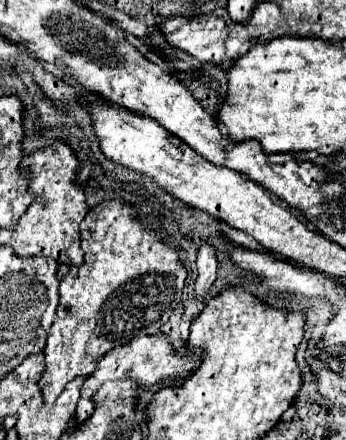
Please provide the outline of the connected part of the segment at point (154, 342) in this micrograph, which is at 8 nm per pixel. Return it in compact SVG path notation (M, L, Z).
M157 333L157 335L151 335L151 337L137 337L133 339L131 343L123 345L123 347L115 347L113 351L109 351L99 363L97 363L97 369L93 375L89 375L81 387L81 399L77 403L77 415L75 415L75 421L77 423L85 423L89 419L89 415L93 415L93 409L95 409L95 401L93 395L99 391L99 387L105 383L105 381L115 381L115 379L131 379L135 383L139 383L141 389L149 389L153 387L155 383L167 379L167 377L173 377L173 375L181 375L181 373L187 373L187 367L189 367L189 359L187 357L177 357L177 353L173 351L171 347L171 341L163 335L163 333Z

